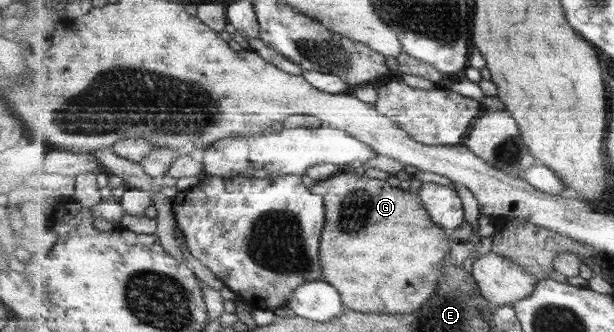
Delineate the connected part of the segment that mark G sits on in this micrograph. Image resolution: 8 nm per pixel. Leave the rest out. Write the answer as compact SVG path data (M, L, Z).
M351 170L342 172L338 176L316 181L311 186L311 189L315 194L322 196L325 201L325 206L328 206L327 221L325 222L320 245L324 281L332 283L332 286L335 286L341 292L344 304L348 309L355 310L356 312L374 314L412 314L422 309L424 305L431 301L431 298L437 293L439 280L443 277L443 274L445 274L445 261L448 260L452 240L448 237L449 231L432 220L427 208L424 207L422 200L420 200L417 191L402 190L400 187L391 186L386 180L369 178L364 174L359 176Z

